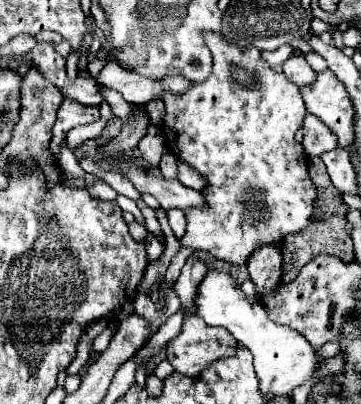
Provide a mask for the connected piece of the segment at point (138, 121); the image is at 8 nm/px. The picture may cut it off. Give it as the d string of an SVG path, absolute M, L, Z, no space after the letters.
M103 89L103 99L109 103L113 115L123 121L121 133L109 141L103 153L123 155L129 149L135 149L137 143L145 137L147 127L149 127L149 115L143 105L127 103L115 89Z

